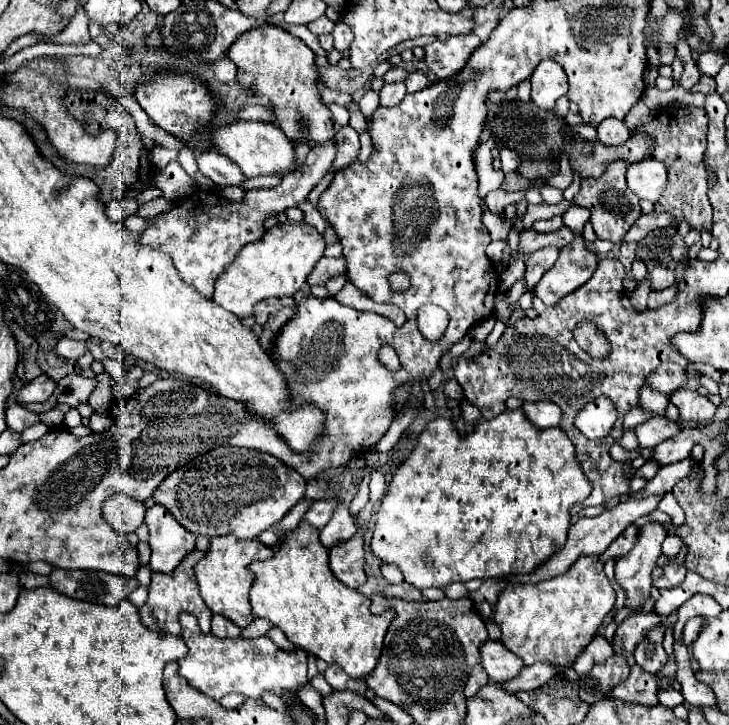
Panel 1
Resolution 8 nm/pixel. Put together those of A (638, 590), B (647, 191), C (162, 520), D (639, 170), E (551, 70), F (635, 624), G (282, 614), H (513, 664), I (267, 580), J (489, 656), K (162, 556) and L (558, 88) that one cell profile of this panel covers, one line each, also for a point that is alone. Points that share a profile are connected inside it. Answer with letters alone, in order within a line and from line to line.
A
B D
C K
E L
F
G I
H J

